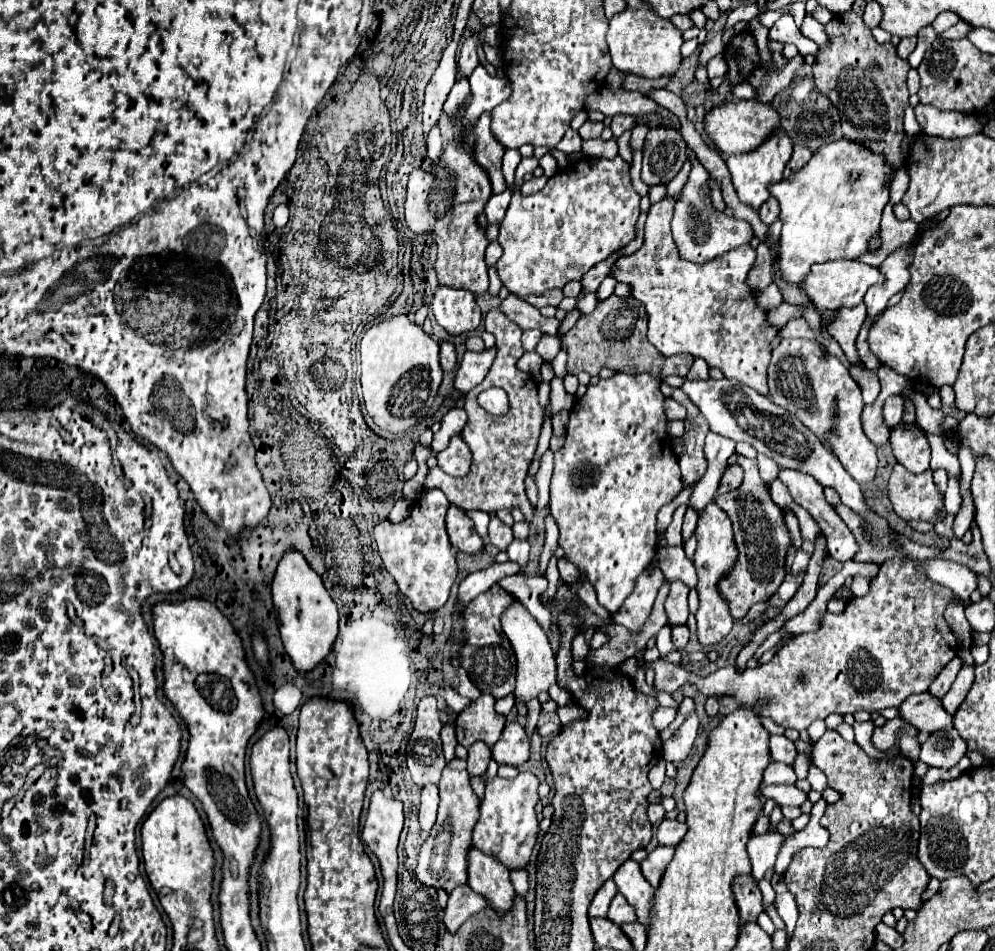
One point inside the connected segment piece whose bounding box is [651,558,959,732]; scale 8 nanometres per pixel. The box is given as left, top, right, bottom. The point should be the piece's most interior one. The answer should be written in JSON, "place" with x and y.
{"place":[891,643]}

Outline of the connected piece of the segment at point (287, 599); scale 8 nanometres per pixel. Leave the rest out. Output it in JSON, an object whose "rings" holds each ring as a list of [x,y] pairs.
{"rings":[[[291,550],[277,566],[273,580],[273,604],[279,616],[279,632],[283,648],[289,654],[293,668],[303,674],[321,664],[333,650],[339,632],[339,612],[335,600],[325,590],[321,578],[309,568],[307,560]]]}

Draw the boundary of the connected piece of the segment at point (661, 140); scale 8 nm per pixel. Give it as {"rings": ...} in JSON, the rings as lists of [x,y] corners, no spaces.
{"rings":[[[657,126],[647,132],[643,144],[643,170],[645,184],[669,184],[687,160],[687,144],[677,128]]]}

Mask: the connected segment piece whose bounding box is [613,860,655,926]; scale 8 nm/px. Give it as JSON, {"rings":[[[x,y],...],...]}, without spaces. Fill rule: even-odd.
{"rings":[[[627,860],[613,876],[619,892],[627,898],[627,902],[635,908],[637,922],[643,926],[649,926],[651,922],[651,908],[653,908],[653,896],[655,888],[643,880],[643,874],[639,870],[639,864],[635,860]]]}

